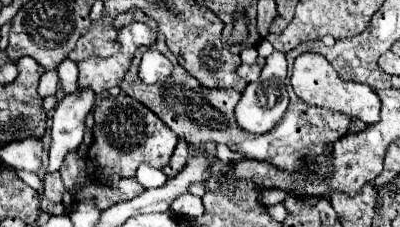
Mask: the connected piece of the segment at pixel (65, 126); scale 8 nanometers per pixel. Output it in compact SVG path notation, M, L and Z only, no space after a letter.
M82 88L76 94L64 96L52 116L52 142L50 142L50 164L48 172L54 172L64 162L66 154L82 144L84 118L94 106L96 94Z

